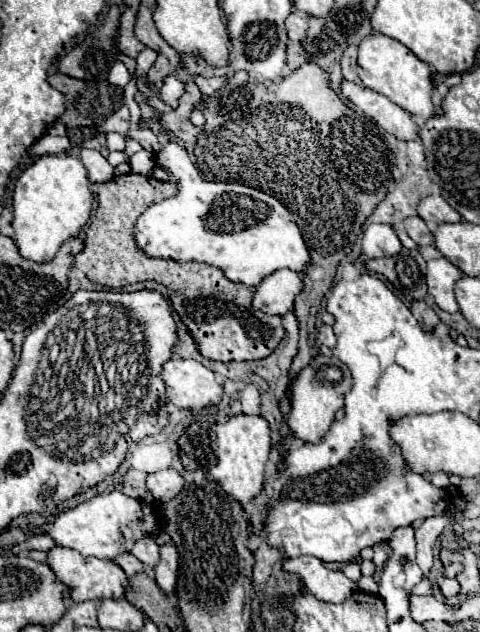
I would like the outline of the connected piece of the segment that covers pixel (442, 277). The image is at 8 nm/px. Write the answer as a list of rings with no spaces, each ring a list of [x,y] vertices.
[[[440,256],[440,258],[428,262],[428,274],[426,274],[428,294],[434,298],[434,302],[444,312],[460,310],[458,302],[454,298],[454,284],[460,278],[462,278],[462,270],[458,266],[454,266],[448,258]]]

